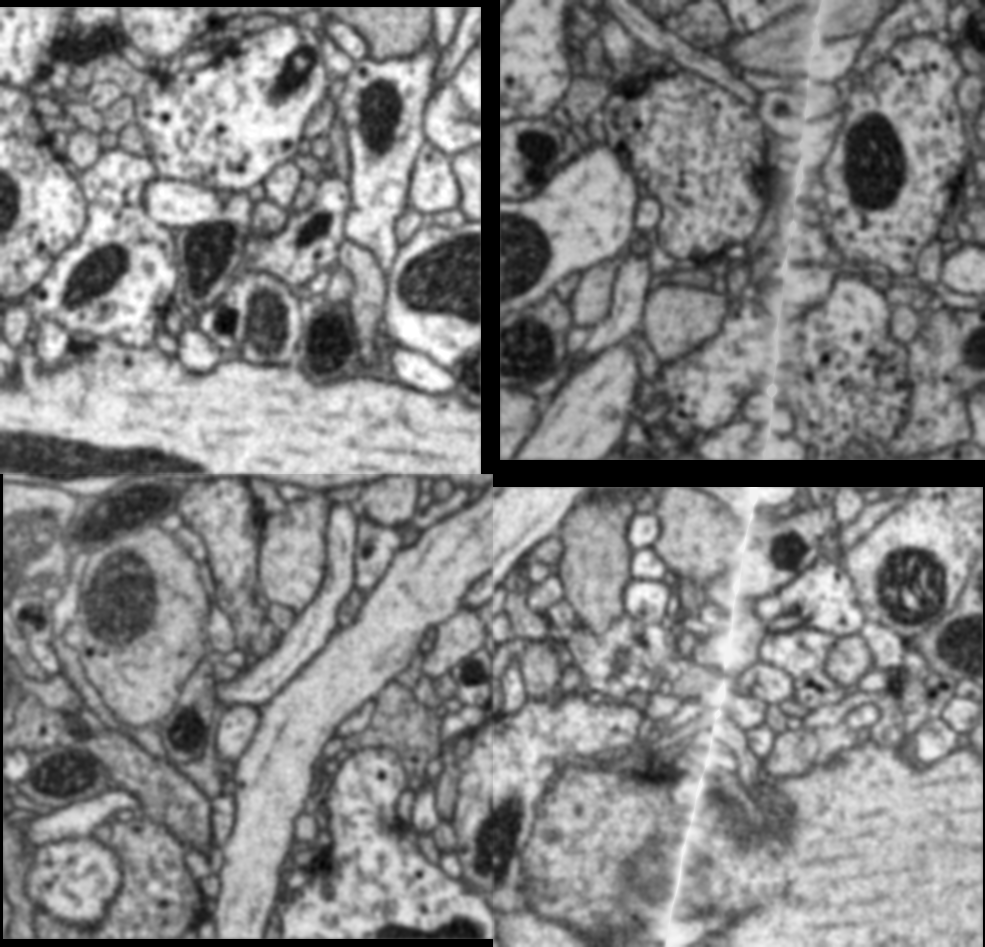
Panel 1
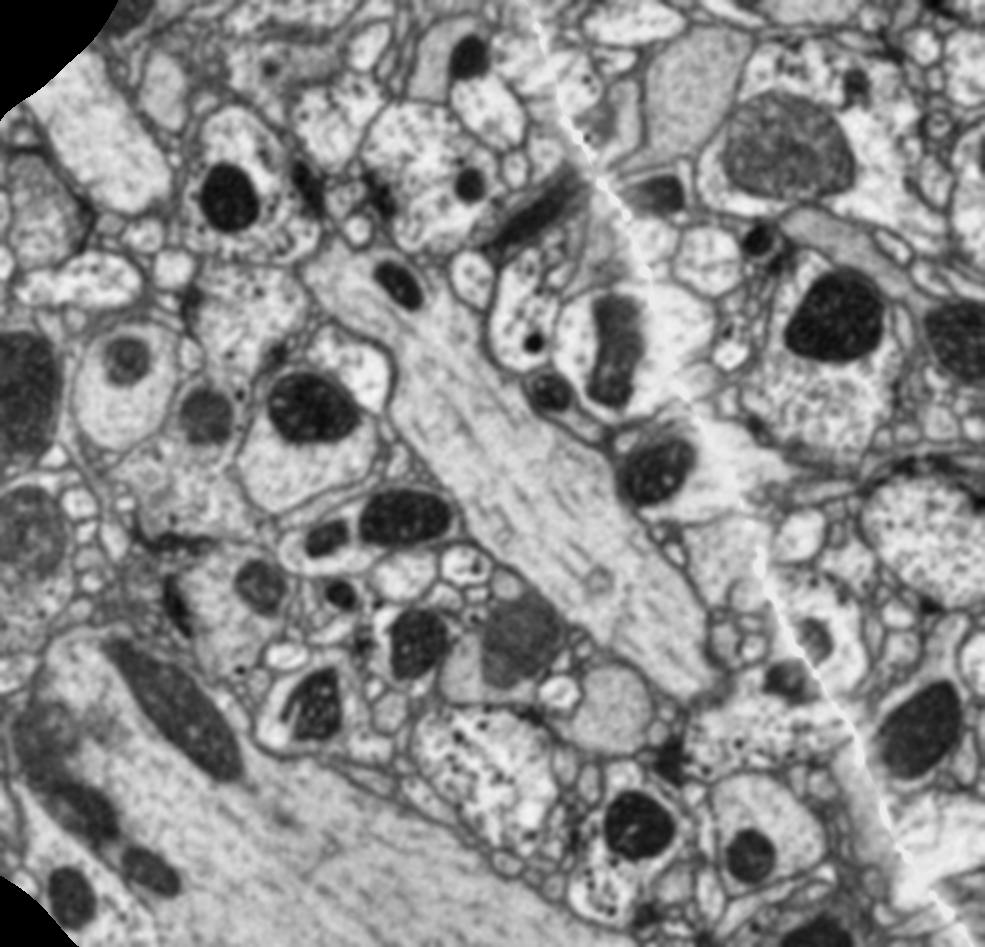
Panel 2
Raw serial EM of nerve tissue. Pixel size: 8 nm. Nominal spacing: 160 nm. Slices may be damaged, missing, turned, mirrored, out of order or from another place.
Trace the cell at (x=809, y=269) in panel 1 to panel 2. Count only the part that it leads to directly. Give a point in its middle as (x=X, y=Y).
(x=802, y=535)

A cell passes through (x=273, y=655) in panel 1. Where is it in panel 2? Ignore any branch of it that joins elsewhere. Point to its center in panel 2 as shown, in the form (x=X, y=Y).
(x=364, y=370)

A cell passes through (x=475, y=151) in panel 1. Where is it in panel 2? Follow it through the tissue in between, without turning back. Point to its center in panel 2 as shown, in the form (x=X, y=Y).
(x=709, y=262)

